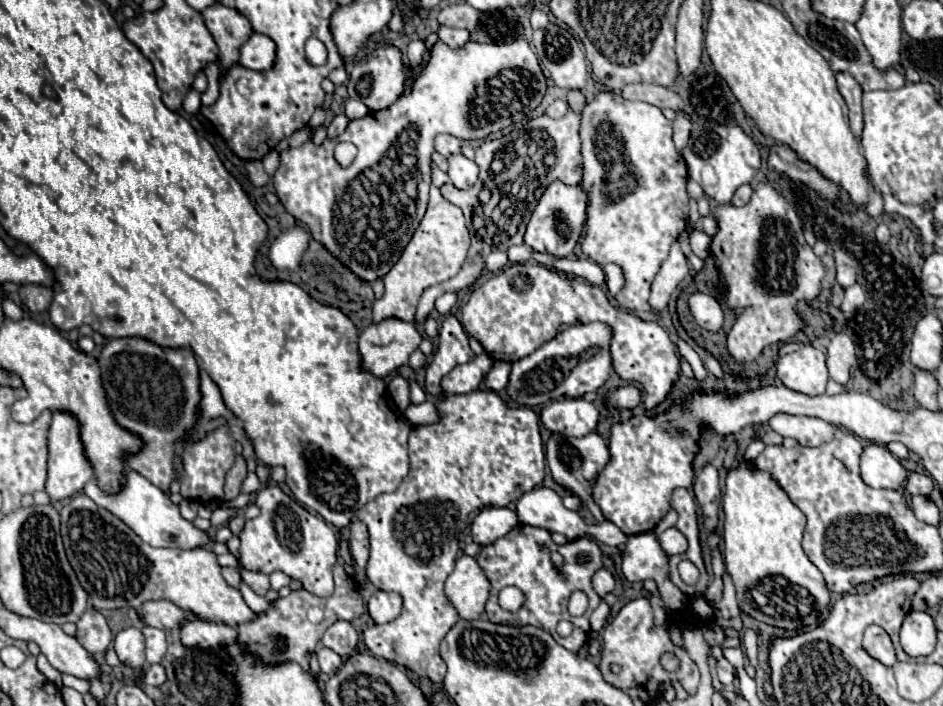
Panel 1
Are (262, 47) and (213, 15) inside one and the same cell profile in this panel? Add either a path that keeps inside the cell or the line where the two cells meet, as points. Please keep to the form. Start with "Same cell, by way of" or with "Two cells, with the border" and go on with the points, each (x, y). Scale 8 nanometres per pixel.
Two cells, with the border (239, 63), (239, 49), (241, 48), (241, 45), (244, 44), (246, 40), (248, 40), (250, 34), (253, 34), (253, 32)

